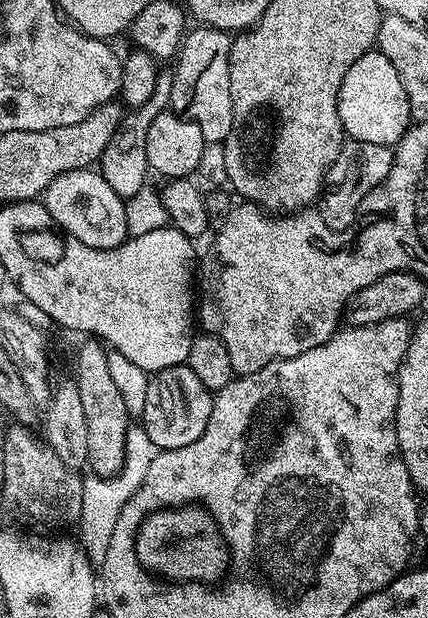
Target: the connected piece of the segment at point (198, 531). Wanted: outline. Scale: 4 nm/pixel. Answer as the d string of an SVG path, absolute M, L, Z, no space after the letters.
M177 509L172 513L161 513L154 517L146 518L137 533L137 557L141 564L154 574L162 578L170 577L173 583L215 583L221 575L224 576L229 557L225 552L224 538L216 530L212 522L198 510Z

